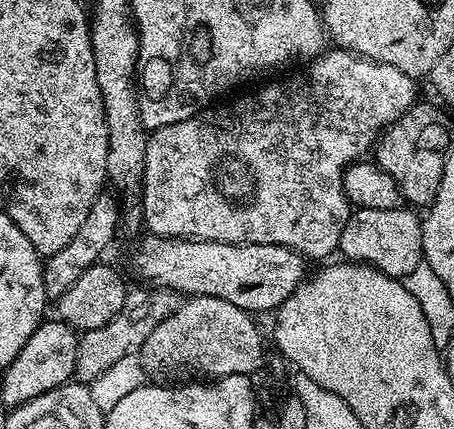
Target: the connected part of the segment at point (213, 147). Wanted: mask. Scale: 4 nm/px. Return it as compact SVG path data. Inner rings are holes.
M339 47L329 48L319 57L307 62L293 77L285 81L272 81L261 87L257 93L248 93L237 101L225 100L201 109L190 119L182 119L182 123L174 123L170 127L153 129L148 134L146 143L146 163L144 164L144 192L142 208L143 224L153 237L174 237L194 241L221 241L227 245L281 245L303 255L305 258L328 257L340 248L342 227L350 216L350 202L344 193L344 173L355 161L361 160L364 153L375 146L381 133L395 125L396 120L417 104L417 82L398 67L383 65L370 61L367 57L348 52Z

